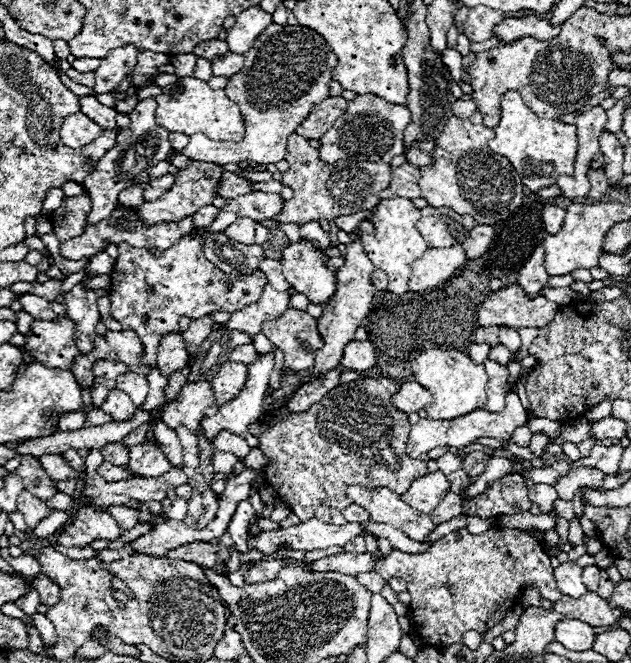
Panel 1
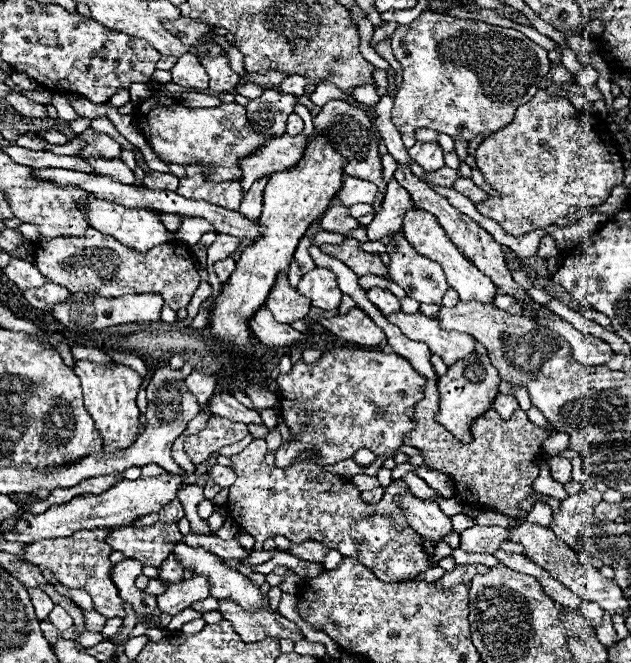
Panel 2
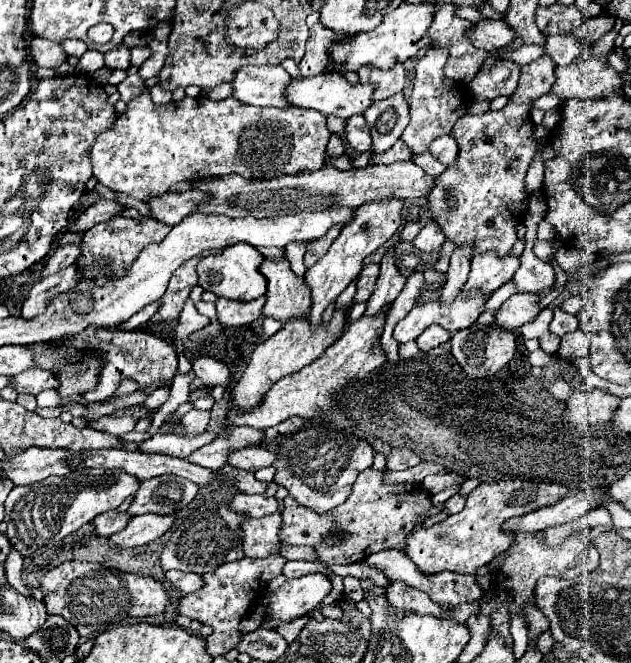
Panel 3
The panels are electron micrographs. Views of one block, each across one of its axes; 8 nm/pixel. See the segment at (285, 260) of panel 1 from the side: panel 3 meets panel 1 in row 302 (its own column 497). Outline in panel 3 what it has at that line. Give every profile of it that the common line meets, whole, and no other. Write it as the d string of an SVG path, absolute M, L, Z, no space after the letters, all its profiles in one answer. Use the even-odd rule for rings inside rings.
M514 294L510 296L496 314L496 326L514 330L532 322L540 314L540 296L538 294Z

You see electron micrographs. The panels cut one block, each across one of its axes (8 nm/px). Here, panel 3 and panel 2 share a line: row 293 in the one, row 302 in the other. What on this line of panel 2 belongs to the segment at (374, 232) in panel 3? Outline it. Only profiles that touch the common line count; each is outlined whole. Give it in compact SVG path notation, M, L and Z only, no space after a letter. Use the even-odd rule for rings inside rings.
M314 268L308 274L304 274L296 290L306 298L310 298L312 306L316 308L322 308L322 310L340 308L342 292L336 284L334 274L326 268Z

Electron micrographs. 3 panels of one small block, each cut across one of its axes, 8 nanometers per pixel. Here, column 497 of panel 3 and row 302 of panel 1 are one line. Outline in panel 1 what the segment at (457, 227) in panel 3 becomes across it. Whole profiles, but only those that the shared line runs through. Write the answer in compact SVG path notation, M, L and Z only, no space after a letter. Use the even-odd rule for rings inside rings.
M192 234L182 236L182 240L166 250L160 258L126 242L118 244L118 258L110 278L112 318L118 320L122 328L132 328L138 332L144 344L144 354L140 358L140 364L144 366L156 366L156 350L162 334L178 330L178 320L182 316L202 318L210 312L232 314L256 302L262 294L262 286L266 284L266 276L259 269L244 276L232 276L218 270L210 260L204 258L202 240Z

